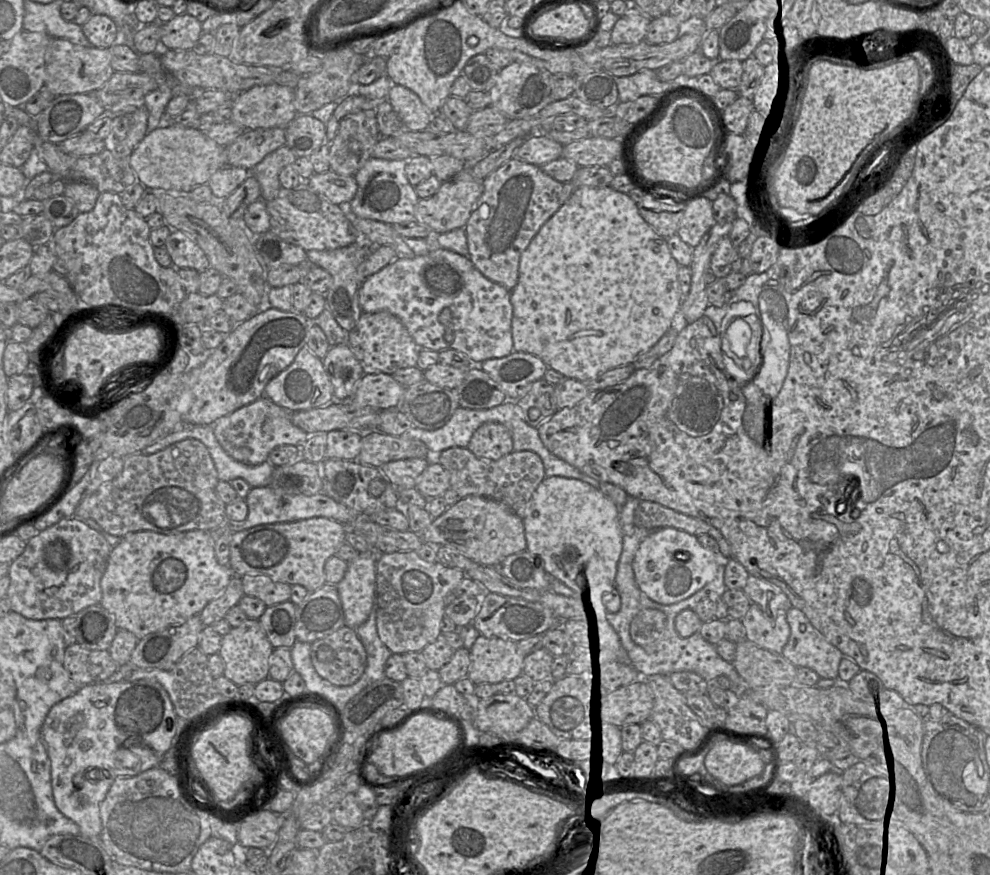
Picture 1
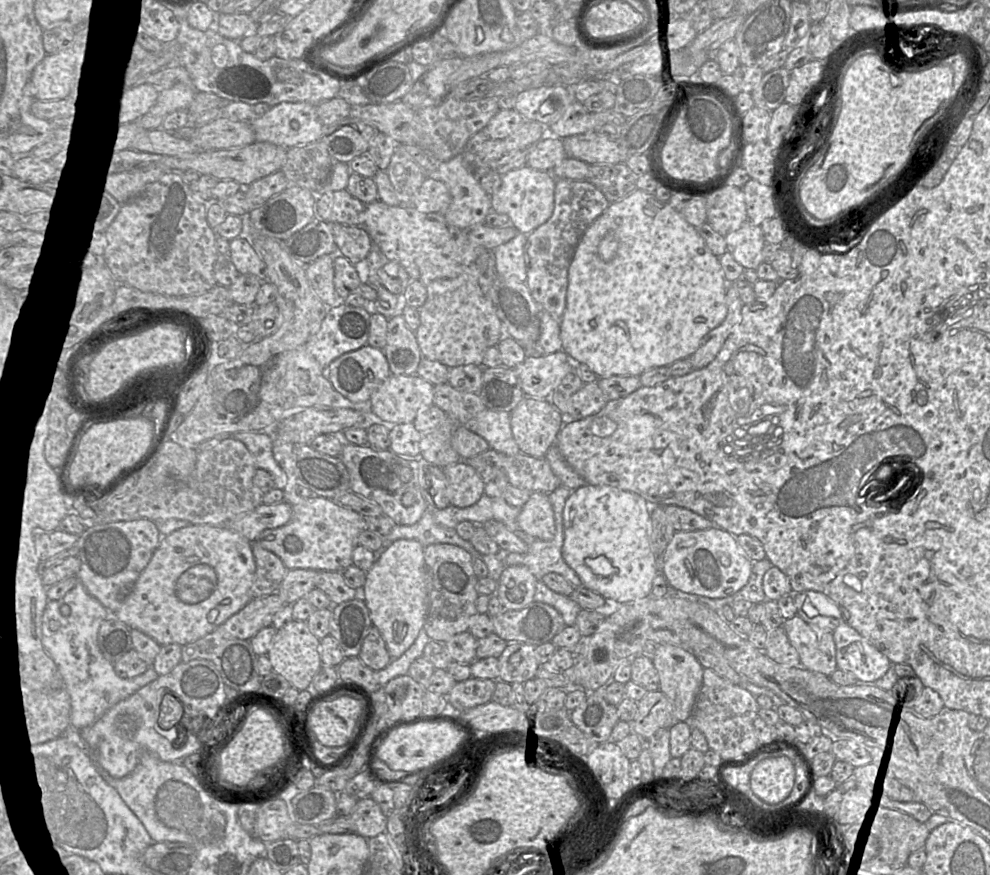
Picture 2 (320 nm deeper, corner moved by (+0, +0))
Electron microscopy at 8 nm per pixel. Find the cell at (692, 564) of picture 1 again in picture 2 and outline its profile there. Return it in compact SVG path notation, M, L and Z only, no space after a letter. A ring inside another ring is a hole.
M718 526L677 531L659 562L660 573L673 588L707 598L729 597L740 591L749 581L753 565L737 544L735 536Z

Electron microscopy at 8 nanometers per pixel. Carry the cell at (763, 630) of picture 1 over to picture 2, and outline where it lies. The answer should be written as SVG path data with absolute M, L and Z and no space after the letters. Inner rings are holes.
M798 615L785 619L782 628L797 650L802 667L825 676L837 670L832 632L813 627Z

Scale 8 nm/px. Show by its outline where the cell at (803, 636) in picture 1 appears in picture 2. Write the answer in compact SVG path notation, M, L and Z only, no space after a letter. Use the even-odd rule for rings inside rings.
M841 622L833 631L837 669L851 672L858 683L875 683L893 666L854 628Z

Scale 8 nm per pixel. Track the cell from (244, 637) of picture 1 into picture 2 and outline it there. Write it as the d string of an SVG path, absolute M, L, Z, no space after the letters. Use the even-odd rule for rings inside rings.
M293 620L277 630L267 656L272 665L272 671L283 676L292 687L299 691L309 688L314 676L322 667L319 655L320 639L311 633L307 622Z

